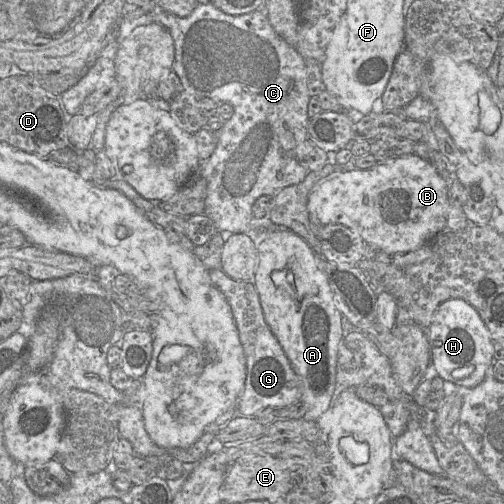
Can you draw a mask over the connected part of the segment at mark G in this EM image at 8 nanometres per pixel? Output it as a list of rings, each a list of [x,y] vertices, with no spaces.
[[[220,268],[210,269],[209,275],[231,308],[245,355],[246,378],[240,393],[238,412],[243,416],[252,416],[266,407],[288,407],[300,401],[302,398],[300,379],[265,321],[254,283],[252,281],[234,280]]]

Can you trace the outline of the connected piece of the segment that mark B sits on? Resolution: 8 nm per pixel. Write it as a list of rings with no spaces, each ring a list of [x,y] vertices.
[[[416,154],[395,157],[370,169],[337,170],[320,181],[308,196],[308,211],[321,224],[340,224],[358,234],[365,243],[377,246],[390,255],[414,251],[446,230],[449,211],[449,183],[430,161]]]

